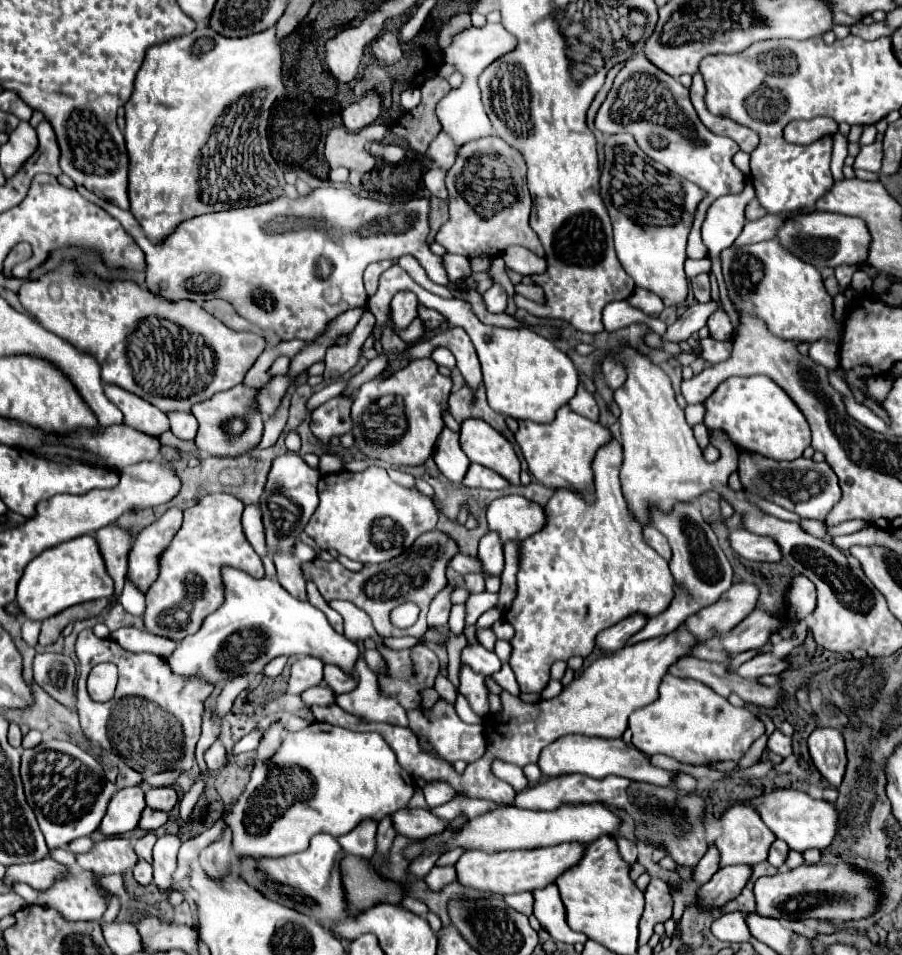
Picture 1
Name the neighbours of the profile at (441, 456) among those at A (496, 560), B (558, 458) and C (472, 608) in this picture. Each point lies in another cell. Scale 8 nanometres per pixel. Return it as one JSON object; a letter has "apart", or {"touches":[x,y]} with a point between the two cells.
{"A":"apart","B":"apart","C":"apart"}

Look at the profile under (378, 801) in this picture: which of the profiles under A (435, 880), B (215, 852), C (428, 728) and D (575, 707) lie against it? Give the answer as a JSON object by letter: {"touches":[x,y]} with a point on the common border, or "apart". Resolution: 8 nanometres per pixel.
{"A":"apart","B":{"touches":[232,842]},"C":"apart","D":{"touches":[378,735]}}

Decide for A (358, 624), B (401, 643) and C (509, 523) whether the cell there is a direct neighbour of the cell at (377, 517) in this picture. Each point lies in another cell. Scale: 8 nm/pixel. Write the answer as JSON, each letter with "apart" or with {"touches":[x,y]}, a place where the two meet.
{"A":"apart","B":"apart","C":"apart"}

